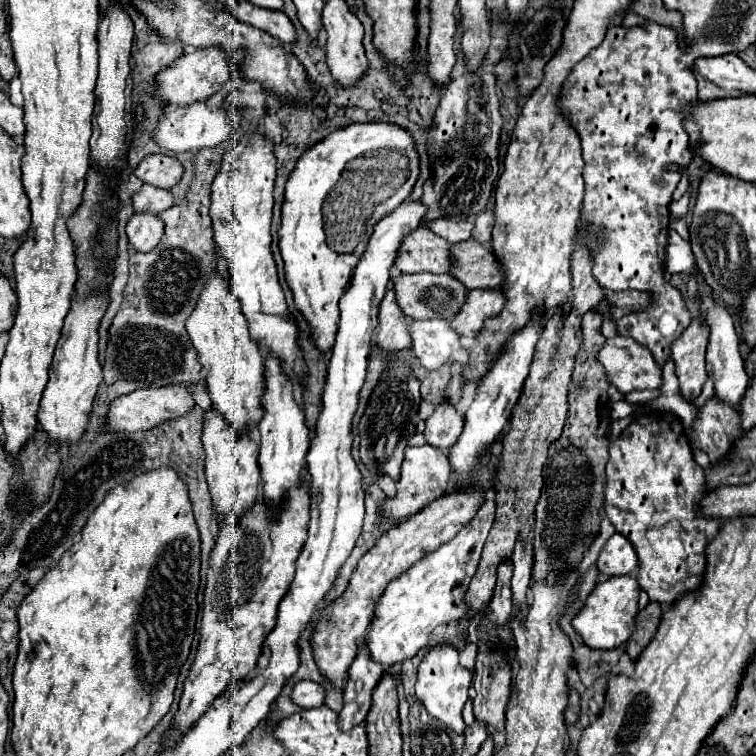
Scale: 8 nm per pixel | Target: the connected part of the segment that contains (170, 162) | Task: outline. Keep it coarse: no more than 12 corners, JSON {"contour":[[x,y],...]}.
{"contour":[[144,157],[134,175],[144,183],[172,189],[182,179],[178,159]]}

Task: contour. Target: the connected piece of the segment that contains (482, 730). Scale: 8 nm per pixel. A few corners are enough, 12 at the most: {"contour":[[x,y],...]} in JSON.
{"contour":[[478,719],[464,731],[474,755],[486,739],[486,725]]}

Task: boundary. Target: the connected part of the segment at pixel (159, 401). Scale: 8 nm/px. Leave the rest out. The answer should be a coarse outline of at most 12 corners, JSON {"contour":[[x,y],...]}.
{"contour":[[194,385],[138,389],[114,399],[108,423],[146,431],[196,407]]}

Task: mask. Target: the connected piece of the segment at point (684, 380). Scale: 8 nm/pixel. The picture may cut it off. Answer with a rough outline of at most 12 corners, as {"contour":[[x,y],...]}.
{"contour":[[692,319],[672,343],[680,391],[700,395],[706,383],[710,327]]}

